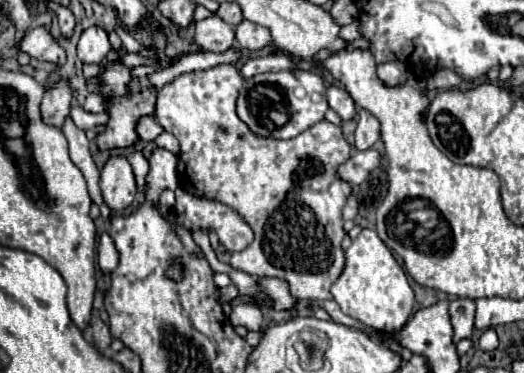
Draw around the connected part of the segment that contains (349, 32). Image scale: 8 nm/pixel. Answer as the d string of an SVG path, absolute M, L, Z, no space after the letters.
M354 21L354 23L350 23L350 25L344 25L342 29L340 29L340 39L344 39L344 41L354 41L354 39L358 39L360 37L360 31L358 31L358 21Z

